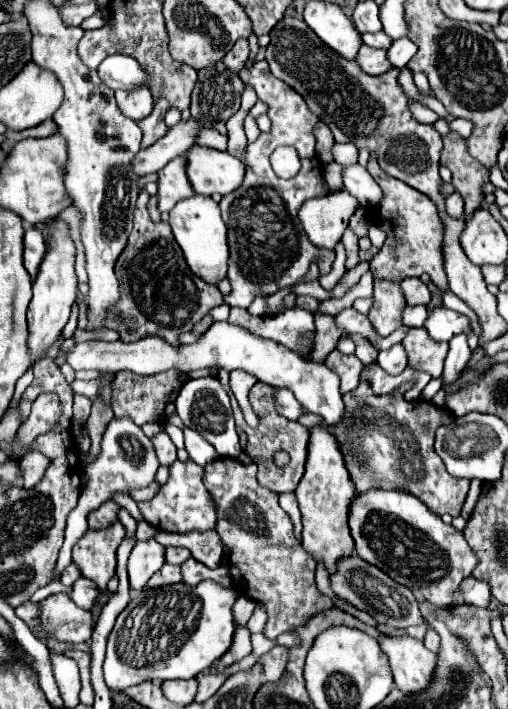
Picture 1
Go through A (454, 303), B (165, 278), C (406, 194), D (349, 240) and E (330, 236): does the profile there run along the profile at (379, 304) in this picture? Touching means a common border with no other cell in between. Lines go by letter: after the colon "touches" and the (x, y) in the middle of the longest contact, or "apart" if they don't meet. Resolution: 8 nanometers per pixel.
A: apart
B: apart
C: touches (387, 279)
D: apart
E: apart

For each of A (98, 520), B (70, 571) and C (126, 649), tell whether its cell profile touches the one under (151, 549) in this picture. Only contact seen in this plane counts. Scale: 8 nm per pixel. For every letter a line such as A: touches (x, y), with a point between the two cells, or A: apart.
A: apart
B: apart
C: touches (138, 589)

